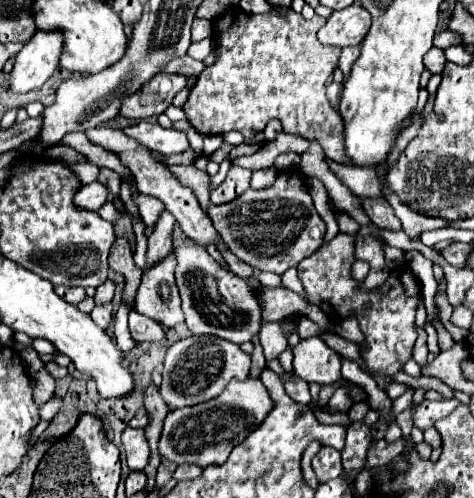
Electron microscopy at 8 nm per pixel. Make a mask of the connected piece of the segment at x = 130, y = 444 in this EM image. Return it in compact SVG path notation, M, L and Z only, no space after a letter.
M126 427L126 431L122 433L122 445L126 449L128 467L132 471L142 471L148 465L148 459L150 459L150 447L148 447L144 429Z

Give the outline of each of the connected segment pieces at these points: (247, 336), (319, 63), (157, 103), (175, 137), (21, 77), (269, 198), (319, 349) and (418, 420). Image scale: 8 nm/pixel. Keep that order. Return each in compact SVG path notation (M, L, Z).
M188 245L188 247L178 247L176 249L176 259L178 259L178 267L176 267L176 283L180 289L180 297L182 297L182 311L186 315L186 325L194 335L216 335L222 339L228 339L232 343L246 343L252 341L254 335L260 331L260 323L262 323L262 307L260 307L260 291L262 285L258 281L256 275L250 277L250 281L246 277L240 277L228 269L224 269L216 259L212 259L208 255L208 251L202 245Z
M272 5L270 11L260 13L260 15L256 15L256 13L246 13L246 11L238 9L238 7L234 7L234 9L226 11L222 17L218 17L218 19L214 21L216 61L214 61L214 65L210 65L210 67L206 67L206 69L202 71L202 75L198 77L198 81L196 81L196 85L192 87L190 97L188 97L186 105L184 105L184 111L186 111L186 115L188 115L190 123L192 123L192 127L194 127L196 131L200 131L202 135L222 135L222 133L226 133L226 131L240 131L246 139L252 139L252 137L256 137L258 133L264 131L264 127L266 127L266 123L268 123L270 119L280 119L286 133L300 135L300 137L304 137L306 141L316 141L316 143L322 147L322 151L326 153L328 159L334 159L334 161L338 161L338 163L350 165L350 163L346 161L348 157L344 155L344 145L342 145L342 137L340 137L340 135L342 135L342 119L340 119L338 111L336 111L336 109L330 105L330 101L326 99L326 81L328 81L328 77L332 75L332 71L338 67L340 47L324 47L324 45L316 39L316 33L318 33L318 29L324 25L324 21L326 21L326 19L320 17L320 15L314 15L314 17L308 21L308 19L302 17L302 13L296 13L292 7L282 7L282 5Z
M160 73L150 79L140 91L126 95L120 107L120 117L126 119L150 119L162 115L178 91L186 87L186 77L178 73Z
M140 121L136 125L124 127L122 129L124 135L130 135L130 139L136 139L142 147L148 147L150 151L162 153L162 155L174 155L174 153L182 153L190 147L186 133L182 131L170 131L170 129L162 129L158 123L150 123L150 121Z
M36 31L36 35L16 55L16 65L10 73L10 89L26 93L42 87L60 67L60 51L64 37L60 31Z
M292 169L282 171L274 187L262 191L252 189L230 203L210 205L208 213L216 231L238 259L260 271L272 271L278 275L312 255L322 245L326 231L326 225L306 191L304 179Z
M308 337L292 347L294 373L306 381L330 385L340 379L340 355L332 351L322 339Z
M422 399L422 403L410 407L414 427L418 427L420 431L432 427L438 419L442 419L448 413L452 413L456 405L458 405L458 399L450 399L450 401L430 401L430 399Z

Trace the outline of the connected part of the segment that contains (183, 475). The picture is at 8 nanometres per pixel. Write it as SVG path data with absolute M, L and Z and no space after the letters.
M178 465L178 469L174 471L174 479L176 481L186 481L186 479L196 479L202 475L202 469L198 465Z

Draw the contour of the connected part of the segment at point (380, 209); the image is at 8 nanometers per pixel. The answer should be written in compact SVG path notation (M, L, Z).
M366 199L366 213L372 219L372 223L380 229L388 229L388 231L402 231L402 225L398 221L398 217L394 215L392 205L386 199Z

